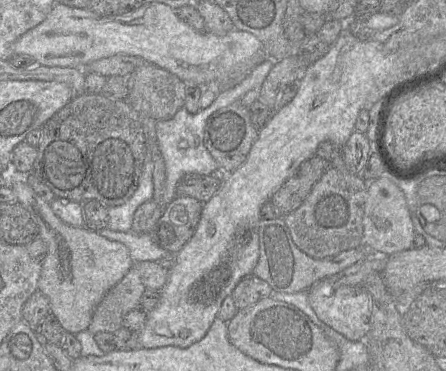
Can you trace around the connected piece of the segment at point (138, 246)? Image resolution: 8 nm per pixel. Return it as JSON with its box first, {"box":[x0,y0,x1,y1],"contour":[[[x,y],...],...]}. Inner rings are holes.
{"box":[98,227,169,262],"contour":[[[106,227],[98,231],[101,235],[123,243],[134,262],[158,261],[169,251],[157,244],[147,233],[137,233],[132,229],[127,232],[114,231]]]}

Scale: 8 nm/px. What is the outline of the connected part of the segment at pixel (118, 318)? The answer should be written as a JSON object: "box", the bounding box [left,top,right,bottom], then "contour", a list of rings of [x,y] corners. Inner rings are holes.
{"box":[87,265,145,334],"contour":[[[133,265],[98,304],[87,330],[92,334],[97,332],[115,333],[123,326],[126,314],[141,303],[145,289],[139,271]]]}

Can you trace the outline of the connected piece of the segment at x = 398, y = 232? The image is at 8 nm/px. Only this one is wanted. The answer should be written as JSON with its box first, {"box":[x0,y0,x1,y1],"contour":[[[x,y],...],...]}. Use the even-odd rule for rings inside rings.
{"box":[362,175,416,256],"contour":[[[387,175],[368,183],[362,225],[362,246],[371,250],[374,254],[385,254],[388,256],[411,249],[416,232],[406,198],[396,181]]]}

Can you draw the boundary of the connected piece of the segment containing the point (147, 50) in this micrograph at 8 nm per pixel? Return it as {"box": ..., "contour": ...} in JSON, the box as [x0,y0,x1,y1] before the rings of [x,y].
{"box":[13,2,264,88],"contour":[[[56,2],[47,17],[34,28],[19,37],[13,44],[14,55],[32,57],[43,66],[84,68],[93,61],[126,54],[142,58],[164,70],[175,74],[186,84],[205,88],[215,81],[228,81],[230,71],[238,65],[261,56],[264,44],[253,34],[234,29],[224,36],[209,32],[198,32],[181,20],[174,9],[160,2],[143,3],[141,7],[128,14],[100,16],[87,8],[74,8]]]}

